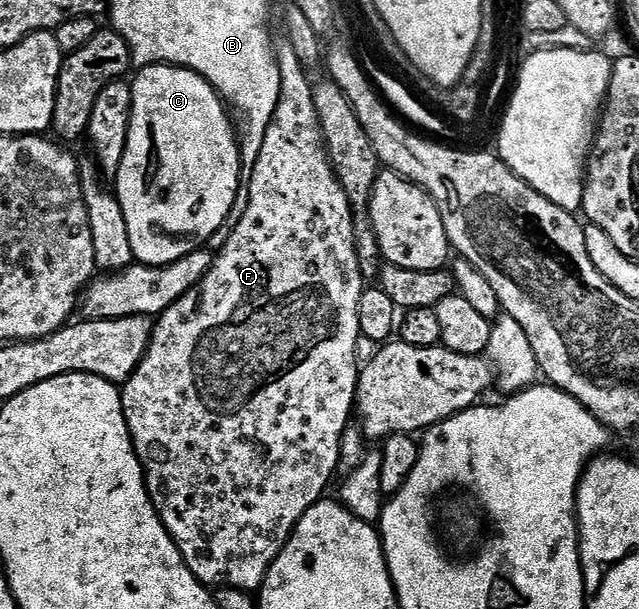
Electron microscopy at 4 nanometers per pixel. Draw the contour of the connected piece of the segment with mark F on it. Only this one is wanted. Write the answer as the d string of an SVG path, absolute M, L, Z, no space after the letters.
M286 37L280 41L275 47L281 74L279 105L271 117L271 125L265 130L263 149L259 149L259 157L247 175L247 213L243 213L243 221L235 225L235 233L227 237L227 245L223 245L223 249L213 255L213 264L201 278L199 286L192 287L186 295L179 297L179 301L175 301L175 305L156 316L147 353L132 377L121 387L127 429L133 438L133 448L139 457L141 468L145 471L145 484L153 508L157 510L167 533L181 550L183 561L194 577L210 589L234 587L250 593L260 588L269 566L285 548L289 534L296 529L303 513L307 513L311 505L322 499L328 492L325 490L328 489L329 482L337 475L339 445L345 428L350 426L357 401L357 343L362 342L357 314L359 297L367 286L359 269L357 224L353 221L353 206L349 204L343 185L337 180L325 148L319 113L315 113L310 72L300 63L298 54L291 47L291 41Z

